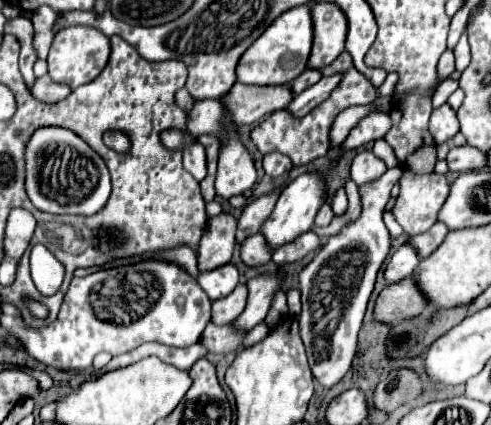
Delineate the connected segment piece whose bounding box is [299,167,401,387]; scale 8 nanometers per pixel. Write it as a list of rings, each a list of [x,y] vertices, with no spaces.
[[[395,167],[387,169],[379,179],[361,185],[361,215],[347,223],[337,235],[331,235],[329,241],[311,259],[311,263],[299,273],[303,305],[299,313],[299,333],[313,377],[323,387],[333,387],[339,383],[351,367],[367,301],[371,297],[377,271],[391,247],[391,235],[383,223],[383,211],[399,177],[401,167]]]

